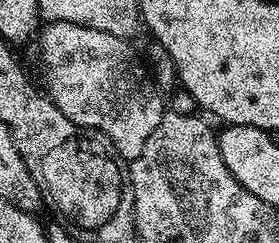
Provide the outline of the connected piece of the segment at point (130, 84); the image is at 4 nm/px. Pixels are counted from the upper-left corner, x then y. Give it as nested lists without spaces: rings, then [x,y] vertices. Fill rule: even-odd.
[[[51,20],[37,33],[38,60],[42,63],[42,72],[46,75],[45,95],[72,122],[81,128],[93,128],[108,136],[116,146],[116,150],[127,162],[140,158],[140,150],[144,150],[144,142],[152,138],[152,130],[160,126],[164,115],[162,96],[158,84],[152,79],[147,65],[138,61],[130,40],[121,40],[104,30],[92,30],[88,26],[80,26],[72,22]]]

